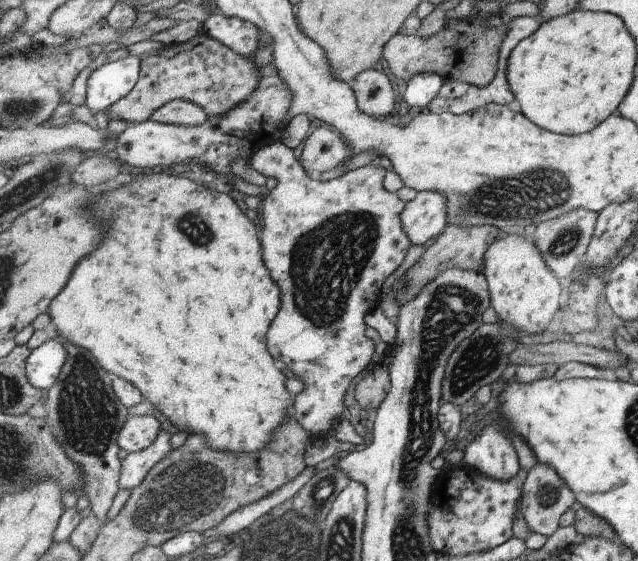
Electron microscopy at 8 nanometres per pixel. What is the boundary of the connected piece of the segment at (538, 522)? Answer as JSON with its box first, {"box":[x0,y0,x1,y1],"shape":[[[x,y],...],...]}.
{"box":[520,464,575,538],"shape":[[[537,464],[528,472],[528,479],[524,484],[524,494],[520,510],[529,524],[532,532],[543,534],[546,538],[555,534],[561,527],[561,518],[575,504],[575,492],[569,488],[569,484],[557,474],[555,468],[549,464]]]}

